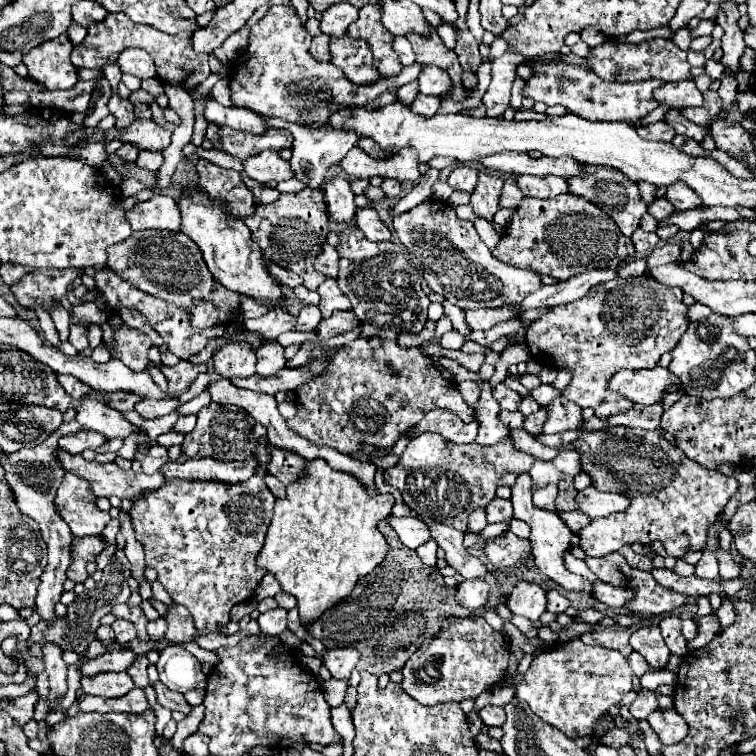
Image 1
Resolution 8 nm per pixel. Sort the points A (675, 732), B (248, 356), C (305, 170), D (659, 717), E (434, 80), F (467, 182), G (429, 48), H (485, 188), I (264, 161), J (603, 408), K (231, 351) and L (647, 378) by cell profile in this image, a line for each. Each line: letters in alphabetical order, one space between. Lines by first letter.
A D
B K
C
E
F
G
H
I
J
L

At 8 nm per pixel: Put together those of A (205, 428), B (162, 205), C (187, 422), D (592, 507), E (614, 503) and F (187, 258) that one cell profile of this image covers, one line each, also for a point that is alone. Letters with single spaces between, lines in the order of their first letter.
A
B
C
D E
F

